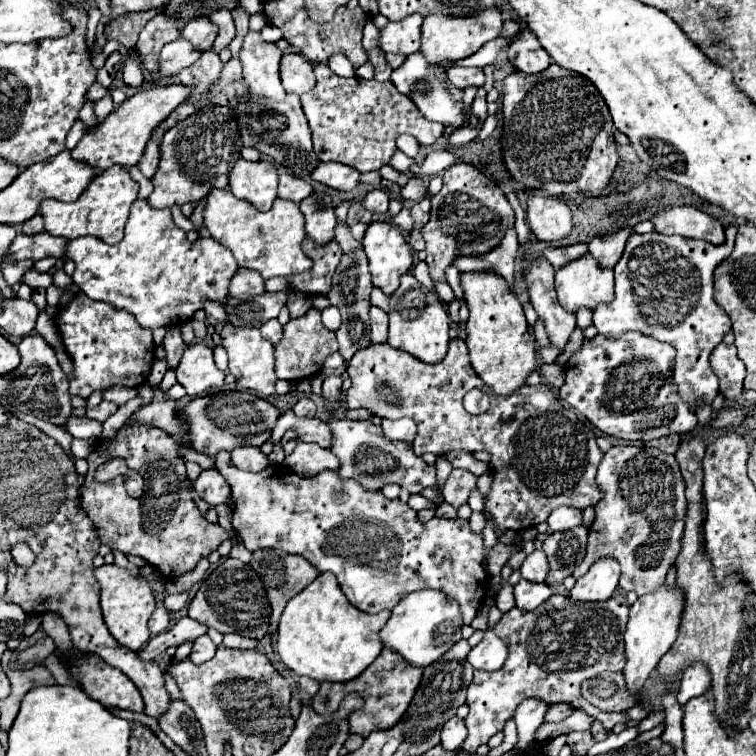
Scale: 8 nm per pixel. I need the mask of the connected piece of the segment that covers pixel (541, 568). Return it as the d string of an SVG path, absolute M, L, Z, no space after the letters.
M534 550L532 554L528 554L526 560L522 562L520 574L528 582L544 582L546 580L546 574L548 574L546 554L542 550Z

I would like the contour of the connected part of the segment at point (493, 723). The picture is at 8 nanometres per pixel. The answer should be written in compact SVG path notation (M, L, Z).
M552 594L548 602L534 612L522 612L517 607L506 612L492 626L492 632L506 644L508 658L496 672L474 672L466 696L470 712L464 720L468 736L462 742L462 750L474 752L480 744L486 744L490 736L504 728L518 702L528 696L540 698L546 704L566 702L574 708L582 708L598 720L606 732L620 722L628 722L626 714L606 714L580 694L584 680L594 678L604 670L624 668L626 658L622 650L622 634L626 622L628 606L624 596L614 596L606 602L572 602L562 594Z

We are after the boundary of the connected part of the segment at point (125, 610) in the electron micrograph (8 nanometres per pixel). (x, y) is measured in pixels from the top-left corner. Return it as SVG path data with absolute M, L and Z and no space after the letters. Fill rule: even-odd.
M104 564L104 566L94 568L94 576L100 584L100 606L102 606L102 616L110 634L122 646L138 652L150 640L146 622L156 608L154 596L150 592L150 584L144 578L132 576L128 570L118 568L116 564Z

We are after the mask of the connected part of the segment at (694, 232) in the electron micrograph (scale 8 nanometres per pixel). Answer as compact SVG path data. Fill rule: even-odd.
M678 206L678 208L670 208L666 212L660 212L652 218L652 224L656 226L656 232L662 232L662 234L698 238L698 240L706 240L710 244L726 242L722 224L716 218L708 216L706 212L702 212L694 206Z

